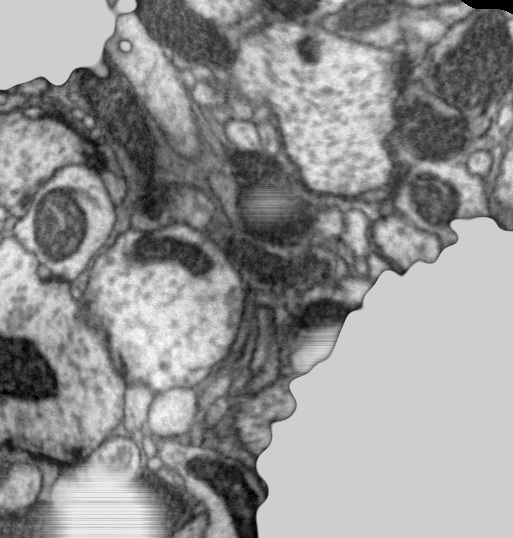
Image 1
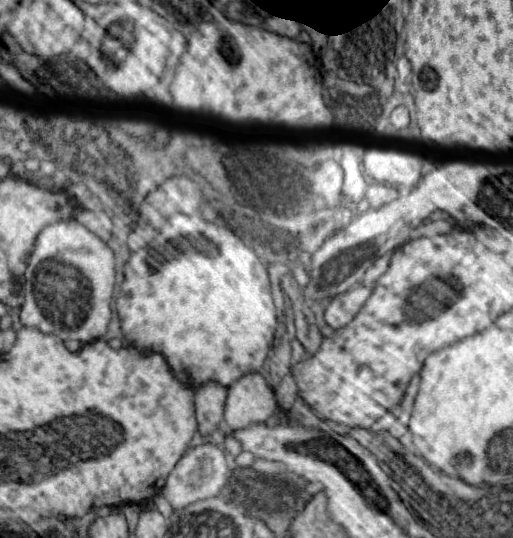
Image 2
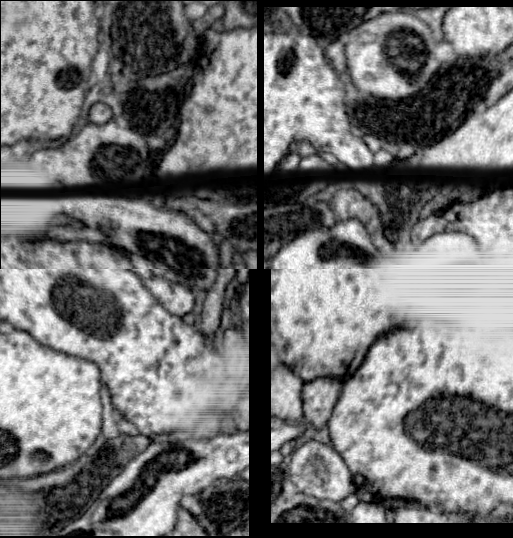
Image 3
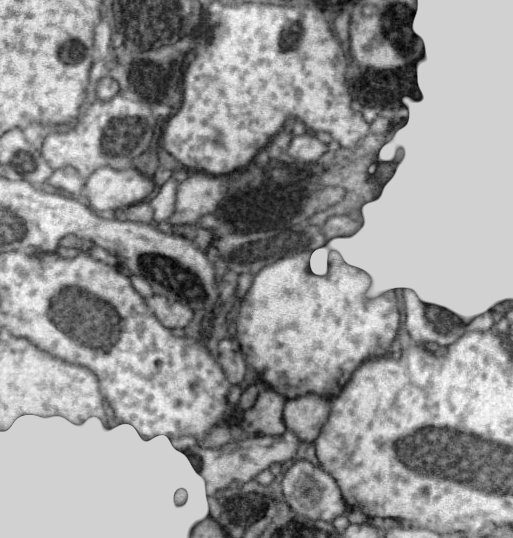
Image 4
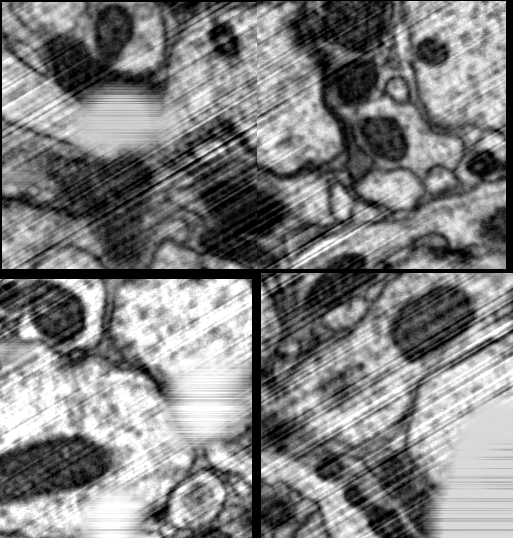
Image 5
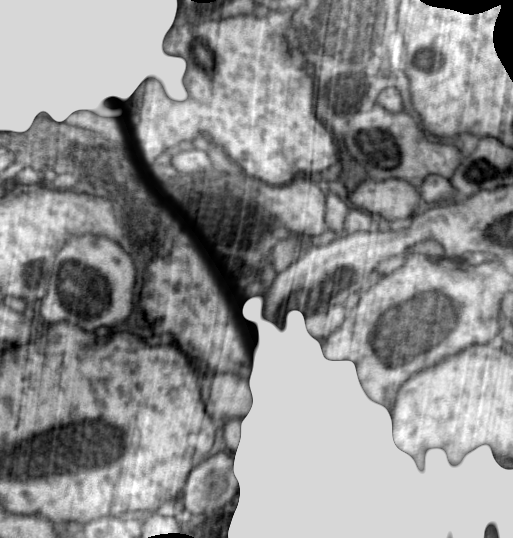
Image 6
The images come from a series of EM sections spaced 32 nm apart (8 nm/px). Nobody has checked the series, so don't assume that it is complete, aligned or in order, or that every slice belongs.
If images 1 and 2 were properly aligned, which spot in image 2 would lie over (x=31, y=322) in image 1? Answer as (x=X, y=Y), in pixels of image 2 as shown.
(x=85, y=391)

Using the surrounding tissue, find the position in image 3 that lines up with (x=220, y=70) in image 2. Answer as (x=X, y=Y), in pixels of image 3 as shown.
(x=295, y=75)

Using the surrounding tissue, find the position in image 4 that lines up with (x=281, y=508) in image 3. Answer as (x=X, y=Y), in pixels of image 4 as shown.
(x=276, y=526)

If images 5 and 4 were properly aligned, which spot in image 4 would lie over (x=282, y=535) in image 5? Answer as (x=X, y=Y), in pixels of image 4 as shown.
(x=234, y=531)

